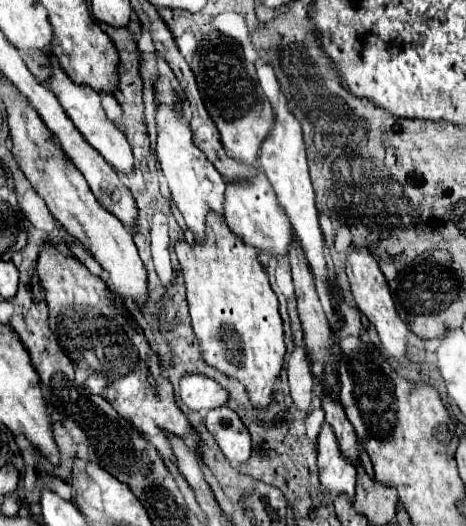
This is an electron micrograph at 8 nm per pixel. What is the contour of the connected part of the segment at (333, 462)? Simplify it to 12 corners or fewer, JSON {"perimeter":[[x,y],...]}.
{"perimeter":[[329,423],[319,433],[319,479],[355,497],[357,471],[341,457]]}

